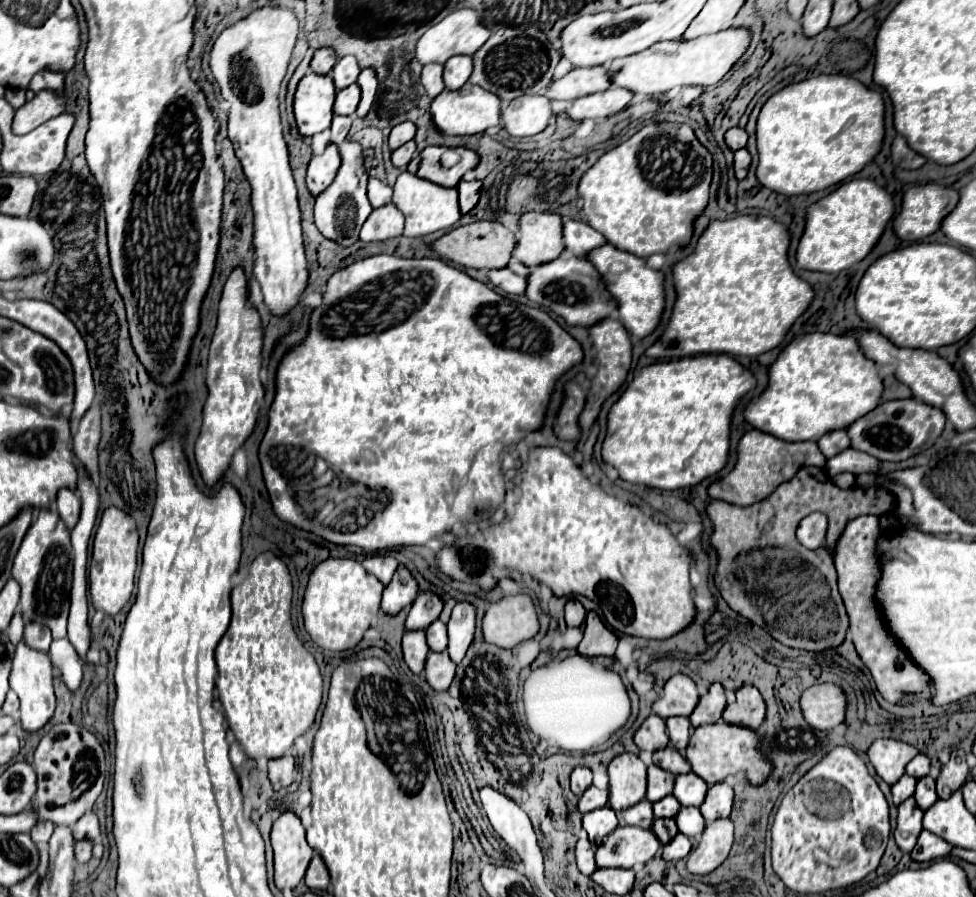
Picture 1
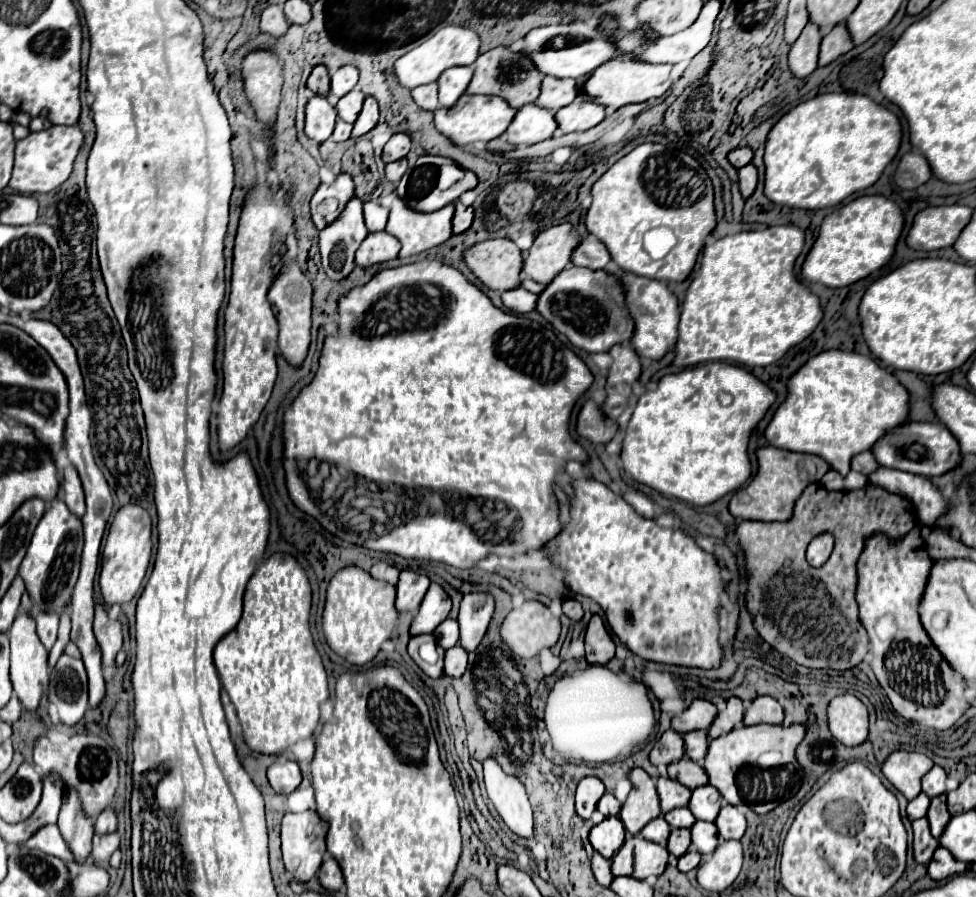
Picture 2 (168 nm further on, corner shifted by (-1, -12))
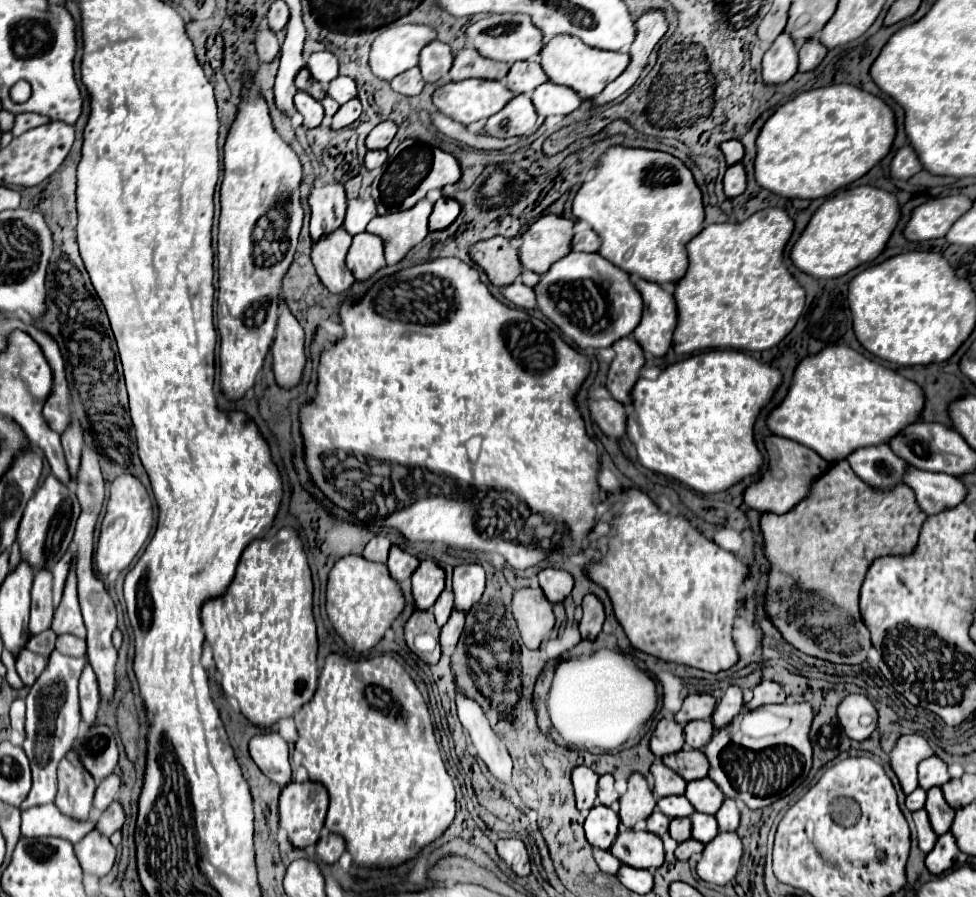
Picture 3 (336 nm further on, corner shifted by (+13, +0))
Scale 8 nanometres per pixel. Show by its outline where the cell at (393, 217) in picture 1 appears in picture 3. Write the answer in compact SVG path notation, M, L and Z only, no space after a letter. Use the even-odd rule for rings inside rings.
M358 233L352 239L352 247L346 257L346 265L356 281L368 281L376 271L386 267L384 247L380 237L372 233Z

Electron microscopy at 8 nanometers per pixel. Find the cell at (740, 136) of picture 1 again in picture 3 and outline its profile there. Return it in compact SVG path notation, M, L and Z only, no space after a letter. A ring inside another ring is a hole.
M730 139L730 141L722 143L722 151L724 151L724 155L726 155L726 163L728 163L728 165L740 163L742 157L744 157L744 145L742 145L738 139Z

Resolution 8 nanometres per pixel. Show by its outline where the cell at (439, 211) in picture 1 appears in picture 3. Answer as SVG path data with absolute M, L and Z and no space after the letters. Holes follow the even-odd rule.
M422 199L412 209L378 215L374 217L366 231L374 233L384 243L384 255L388 265L400 263L406 253L418 245L428 235L428 217L432 213L432 203Z

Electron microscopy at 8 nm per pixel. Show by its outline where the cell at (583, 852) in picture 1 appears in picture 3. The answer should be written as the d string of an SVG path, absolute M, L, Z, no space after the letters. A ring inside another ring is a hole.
M594 849L594 859L598 863L598 867L604 871L604 873L610 873L610 875L616 875L618 869L622 867L622 863L610 853L610 851L602 851L602 849Z

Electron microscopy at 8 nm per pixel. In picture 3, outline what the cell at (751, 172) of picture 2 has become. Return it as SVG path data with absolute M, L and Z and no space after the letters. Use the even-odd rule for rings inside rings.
M736 163L728 167L724 175L724 193L728 197L738 197L744 193L744 189L746 189L746 171L742 163Z

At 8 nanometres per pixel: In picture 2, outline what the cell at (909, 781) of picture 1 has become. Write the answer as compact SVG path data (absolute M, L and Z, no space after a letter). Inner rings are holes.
M920 793L916 799L908 801L908 807L906 807L906 813L908 813L908 819L914 821L914 819L920 819L926 815L928 811L928 805L930 805L930 797Z

